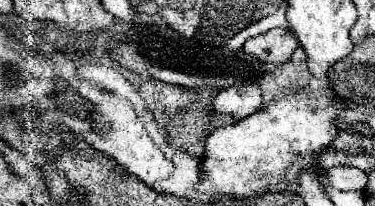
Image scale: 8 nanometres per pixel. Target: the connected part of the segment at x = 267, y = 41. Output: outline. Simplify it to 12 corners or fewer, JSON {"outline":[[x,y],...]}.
{"outline":[[274,28],[246,40],[244,52],[260,62],[284,64],[298,40]]}

